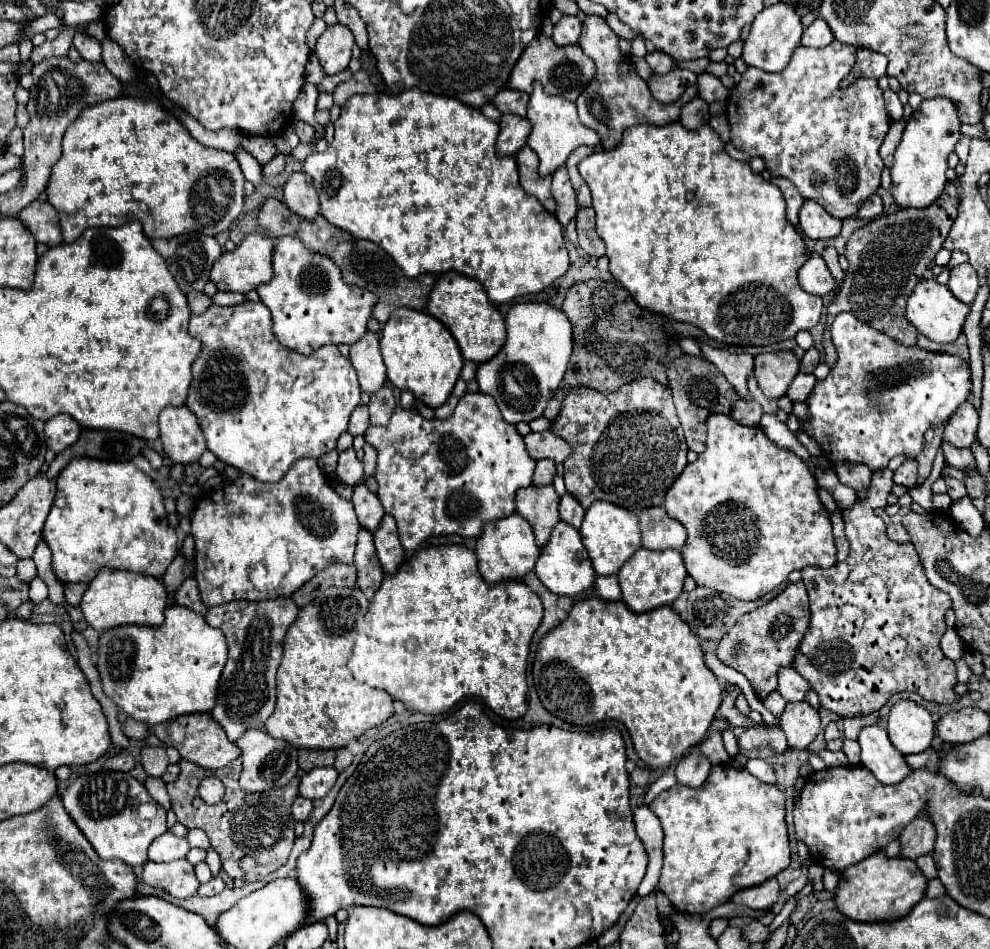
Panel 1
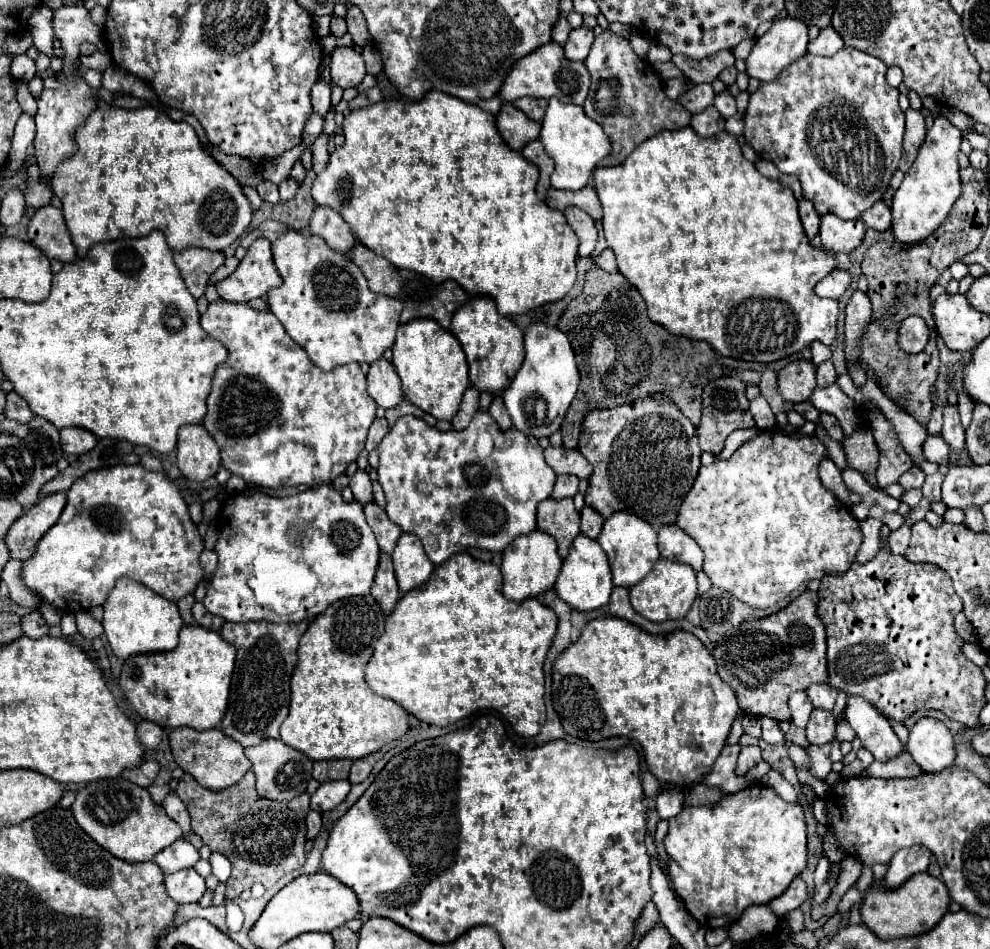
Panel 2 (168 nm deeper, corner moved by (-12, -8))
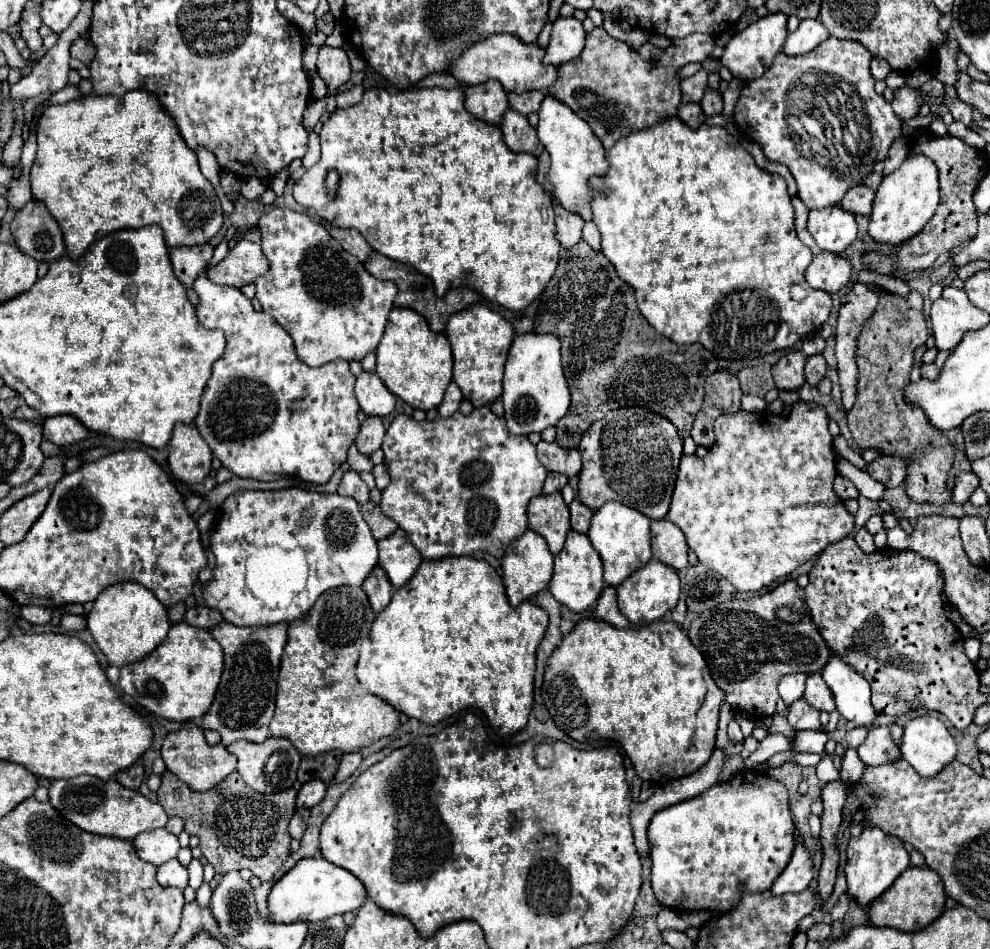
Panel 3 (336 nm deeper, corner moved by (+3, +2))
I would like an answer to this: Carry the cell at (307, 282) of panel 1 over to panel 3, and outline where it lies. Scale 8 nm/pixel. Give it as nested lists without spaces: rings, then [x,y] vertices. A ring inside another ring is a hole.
[[[273,208],[259,220],[259,230],[261,248],[269,260],[269,272],[255,280],[257,300],[263,310],[289,332],[299,360],[307,366],[321,366],[337,358],[361,360],[365,354],[373,352],[383,336],[389,310],[393,308],[393,298],[397,294],[395,284],[371,276],[363,264],[345,252],[341,244],[309,214],[293,212],[289,208]]]

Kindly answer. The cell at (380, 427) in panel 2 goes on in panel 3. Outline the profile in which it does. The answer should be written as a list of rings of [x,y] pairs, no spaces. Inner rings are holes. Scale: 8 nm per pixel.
[[[367,416],[361,424],[361,430],[355,438],[355,446],[359,448],[361,454],[369,456],[373,450],[377,450],[383,442],[385,436],[385,426],[377,416]]]

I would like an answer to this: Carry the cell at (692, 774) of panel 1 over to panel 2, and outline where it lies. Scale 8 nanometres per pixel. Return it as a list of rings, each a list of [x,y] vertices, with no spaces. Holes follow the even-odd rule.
[[[736,744],[736,746],[726,746],[722,750],[722,754],[718,756],[712,772],[704,778],[704,782],[708,786],[720,786],[724,792],[728,794],[736,794],[744,788],[748,788],[752,783],[758,784],[760,780],[750,782],[743,776],[736,776],[734,774],[734,768],[736,768],[736,760],[738,760],[738,754],[740,754],[742,746]]]

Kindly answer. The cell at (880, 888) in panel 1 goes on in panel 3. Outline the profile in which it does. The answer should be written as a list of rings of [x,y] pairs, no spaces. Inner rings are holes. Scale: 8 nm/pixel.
[[[909,866],[893,884],[889,890],[885,890],[875,902],[871,902],[867,906],[867,918],[873,926],[889,926],[889,928],[897,928],[901,932],[915,932],[925,928],[927,924],[931,924],[931,920],[935,920],[943,908],[945,908],[945,890],[941,884],[941,878],[937,876],[937,872],[933,872],[927,866]]]

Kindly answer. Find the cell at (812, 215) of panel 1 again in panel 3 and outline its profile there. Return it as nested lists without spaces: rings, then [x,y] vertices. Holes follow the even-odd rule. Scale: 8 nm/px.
[[[841,206],[811,210],[807,228],[817,246],[825,252],[839,254],[857,238],[855,216],[845,212]]]

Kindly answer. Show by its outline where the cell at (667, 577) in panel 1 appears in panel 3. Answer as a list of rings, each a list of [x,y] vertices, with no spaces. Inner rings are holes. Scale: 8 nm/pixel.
[[[651,560],[649,564],[637,568],[637,572],[633,572],[633,576],[625,578],[619,586],[617,586],[617,602],[619,602],[619,610],[623,616],[627,616],[633,624],[639,622],[655,622],[663,616],[667,616],[677,600],[679,600],[679,576],[675,568],[669,568],[667,564],[661,564],[657,560]]]

